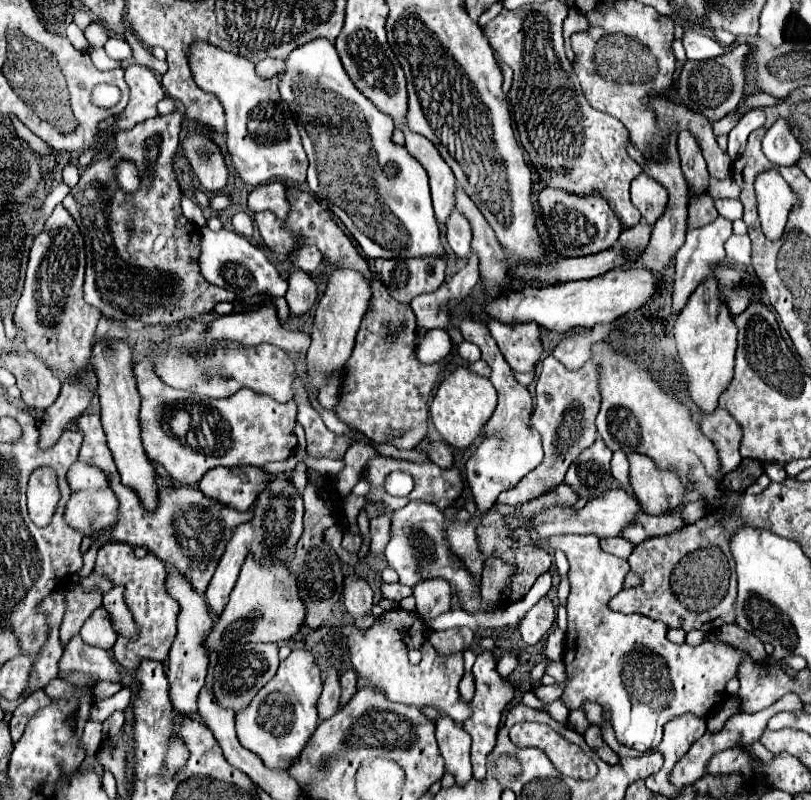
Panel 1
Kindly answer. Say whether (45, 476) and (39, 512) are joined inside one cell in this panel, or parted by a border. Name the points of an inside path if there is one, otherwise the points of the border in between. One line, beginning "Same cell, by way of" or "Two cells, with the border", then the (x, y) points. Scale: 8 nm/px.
Same cell, by way of (50, 489)

